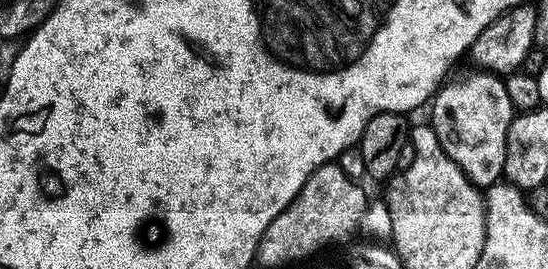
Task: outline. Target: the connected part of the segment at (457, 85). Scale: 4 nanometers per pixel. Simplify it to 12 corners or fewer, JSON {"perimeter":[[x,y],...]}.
{"perimeter":[[483,70],[430,101],[442,150],[487,190],[503,177],[514,109]]}

